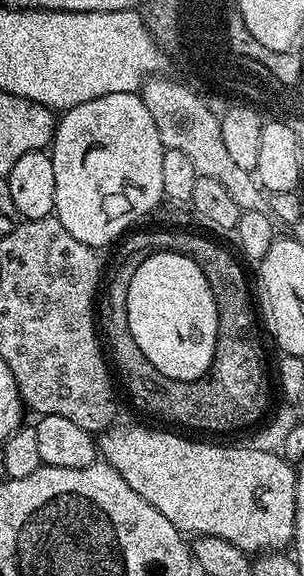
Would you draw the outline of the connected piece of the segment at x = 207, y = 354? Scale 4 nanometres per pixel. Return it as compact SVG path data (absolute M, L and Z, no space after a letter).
M167 254L162 259L152 259L149 268L135 275L135 286L127 295L131 297L131 330L135 330L139 346L147 350L147 358L151 358L159 370L167 370L167 374L175 374L175 378L195 378L195 374L211 362L211 342L215 342L215 306L211 306L211 294L207 294L205 274L195 264Z

